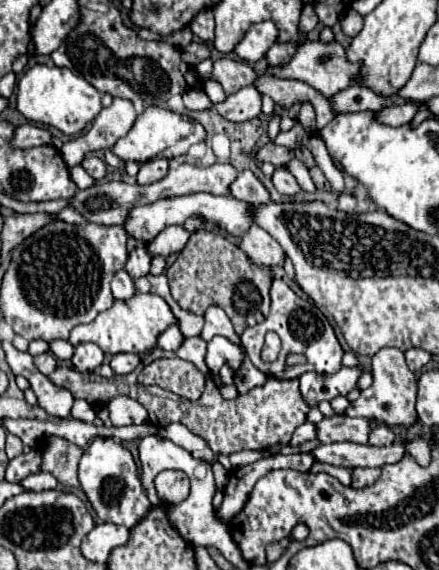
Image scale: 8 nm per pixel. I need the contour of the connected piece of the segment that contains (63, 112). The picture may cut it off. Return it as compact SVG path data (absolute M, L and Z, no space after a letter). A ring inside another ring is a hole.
M33 65L19 77L19 83L17 83L17 109L25 119L29 119L33 123L51 125L51 127L59 129L65 135L77 135L101 111L101 93L91 83L87 83L81 77L73 75L65 67ZM85 89L87 89L87 121L83 119L83 113L81 113L81 109L83 109L81 101L85 101L85 93L81 93L81 91L85 91Z

